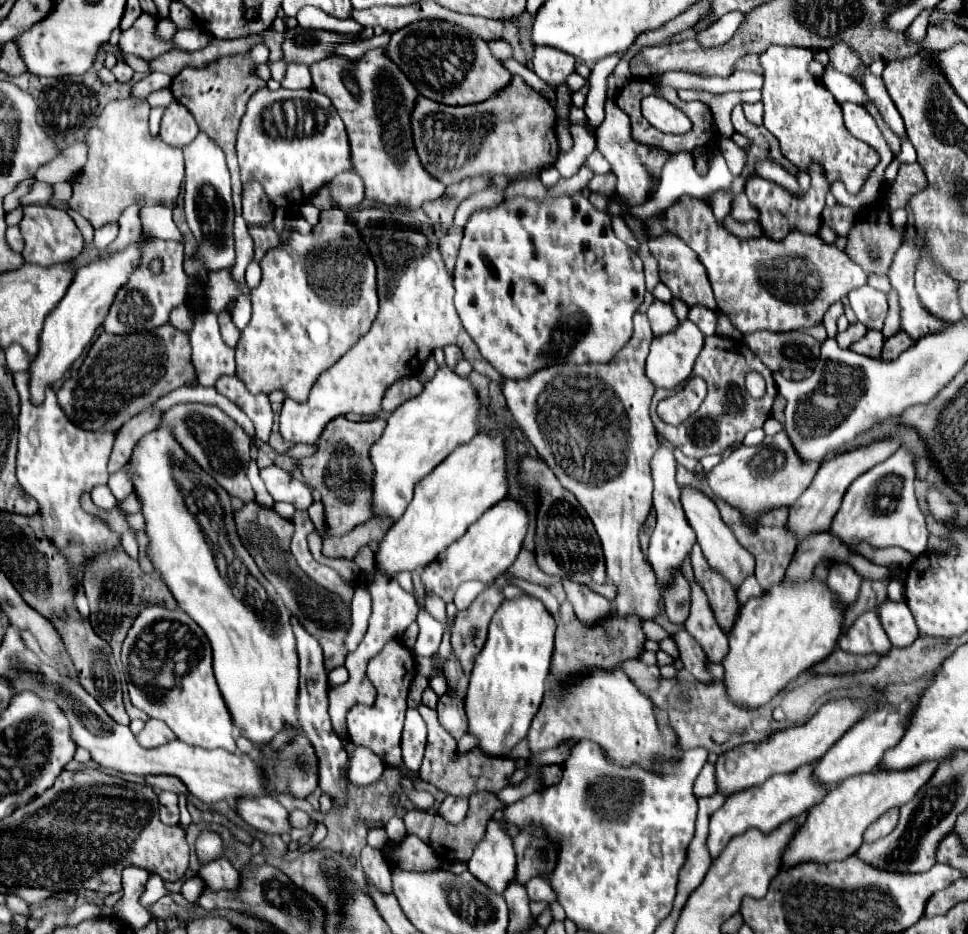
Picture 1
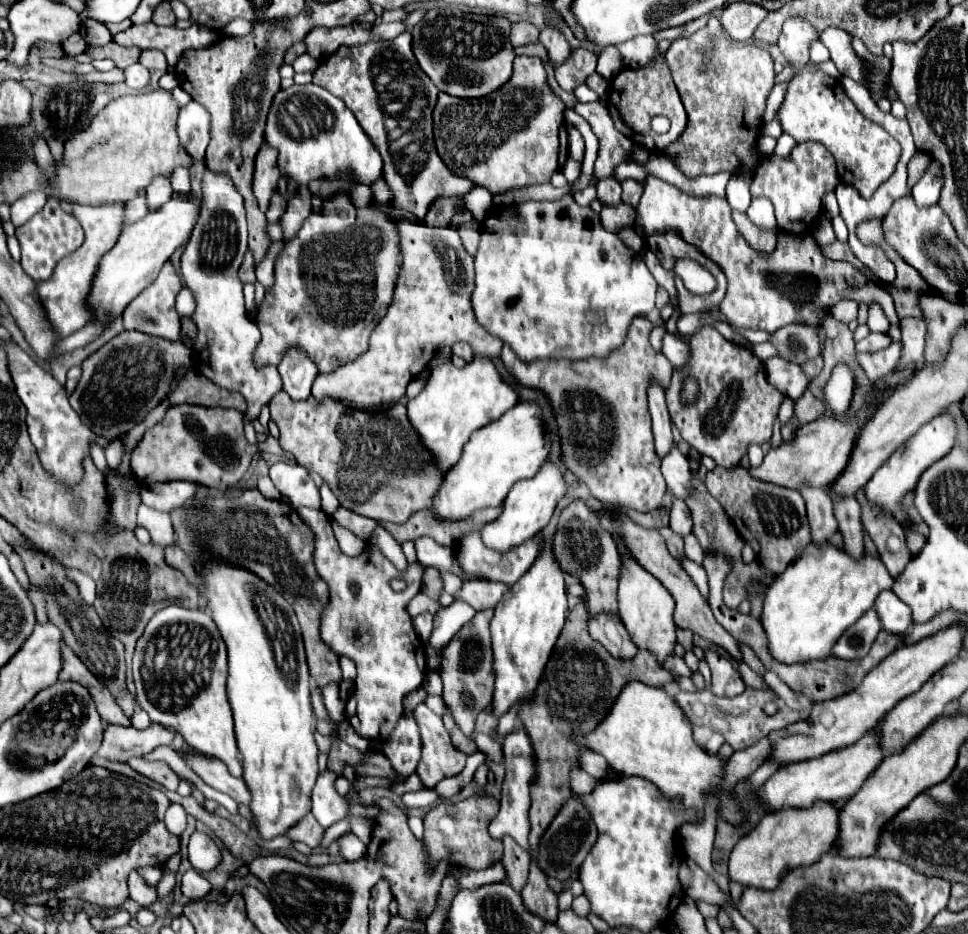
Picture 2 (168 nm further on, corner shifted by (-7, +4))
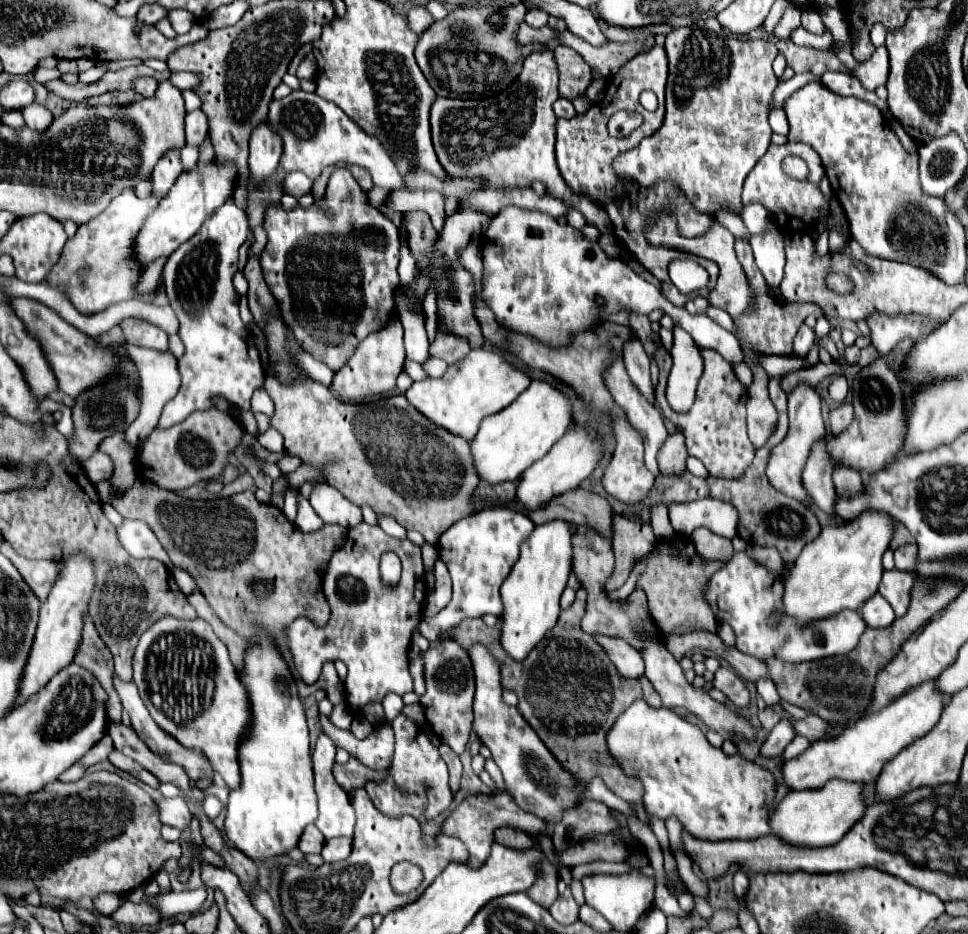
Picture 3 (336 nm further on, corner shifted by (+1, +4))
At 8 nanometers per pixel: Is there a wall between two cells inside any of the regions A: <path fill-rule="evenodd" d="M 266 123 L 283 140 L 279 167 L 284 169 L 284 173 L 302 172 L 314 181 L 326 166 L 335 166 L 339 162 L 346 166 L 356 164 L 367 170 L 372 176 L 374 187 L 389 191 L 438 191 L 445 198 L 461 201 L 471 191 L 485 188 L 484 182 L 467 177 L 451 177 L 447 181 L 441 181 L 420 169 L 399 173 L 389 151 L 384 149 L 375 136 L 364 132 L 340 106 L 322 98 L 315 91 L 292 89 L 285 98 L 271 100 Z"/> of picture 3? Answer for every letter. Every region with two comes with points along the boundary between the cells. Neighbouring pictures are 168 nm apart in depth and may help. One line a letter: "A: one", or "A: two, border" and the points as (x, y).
A: one

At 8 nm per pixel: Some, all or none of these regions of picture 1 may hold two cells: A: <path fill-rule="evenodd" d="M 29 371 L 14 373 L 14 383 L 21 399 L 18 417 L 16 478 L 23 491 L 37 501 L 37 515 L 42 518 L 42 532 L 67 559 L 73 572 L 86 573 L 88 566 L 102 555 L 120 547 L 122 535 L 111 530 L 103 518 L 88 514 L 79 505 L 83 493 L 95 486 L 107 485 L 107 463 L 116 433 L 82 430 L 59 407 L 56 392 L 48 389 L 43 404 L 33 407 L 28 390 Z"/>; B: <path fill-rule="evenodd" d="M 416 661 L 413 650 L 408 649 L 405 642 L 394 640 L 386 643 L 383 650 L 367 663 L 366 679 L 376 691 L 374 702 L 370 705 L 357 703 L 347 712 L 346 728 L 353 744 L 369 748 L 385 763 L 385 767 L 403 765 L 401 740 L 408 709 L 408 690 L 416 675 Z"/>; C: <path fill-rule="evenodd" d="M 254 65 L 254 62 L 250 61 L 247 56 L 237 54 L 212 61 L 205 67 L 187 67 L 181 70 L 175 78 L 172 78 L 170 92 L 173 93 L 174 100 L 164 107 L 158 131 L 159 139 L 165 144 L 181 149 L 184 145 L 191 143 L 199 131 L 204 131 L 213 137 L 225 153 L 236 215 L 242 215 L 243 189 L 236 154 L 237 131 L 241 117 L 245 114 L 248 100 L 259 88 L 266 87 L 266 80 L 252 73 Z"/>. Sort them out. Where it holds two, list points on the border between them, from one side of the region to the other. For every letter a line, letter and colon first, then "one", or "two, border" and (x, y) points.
A: one
B: one
C: two, border (174, 99), (190, 113), (199, 130)

